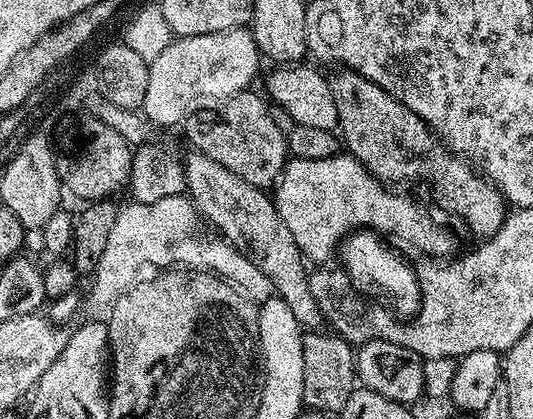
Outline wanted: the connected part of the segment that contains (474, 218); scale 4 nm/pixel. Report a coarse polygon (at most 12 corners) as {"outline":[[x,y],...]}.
{"outline":[[329,77],[337,135],[387,186],[434,196],[490,239],[506,200],[404,102]]}

